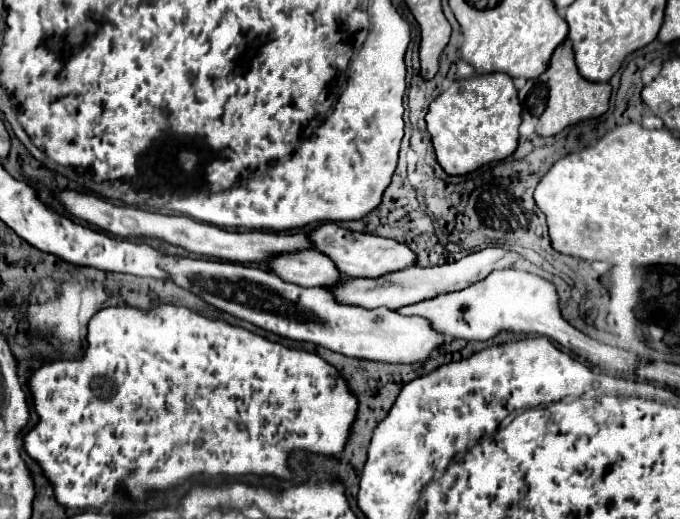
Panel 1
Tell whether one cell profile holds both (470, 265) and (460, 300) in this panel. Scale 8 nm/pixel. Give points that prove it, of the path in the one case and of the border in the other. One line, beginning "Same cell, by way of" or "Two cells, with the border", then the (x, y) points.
Two cells, with the border (433, 299), (438, 297), (438, 295), (461, 291), (470, 285), (474, 285), (474, 283), (480, 282), (482, 279), (486, 279), (492, 271), (497, 271)

